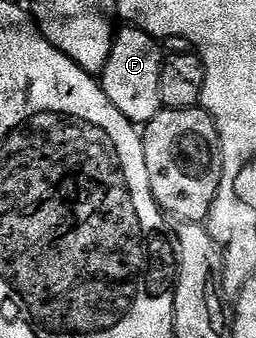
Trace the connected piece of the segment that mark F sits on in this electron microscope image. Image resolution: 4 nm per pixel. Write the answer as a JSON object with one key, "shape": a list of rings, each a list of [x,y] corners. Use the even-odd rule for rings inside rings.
{"shape":[[[133,24],[123,25],[115,33],[112,52],[108,56],[108,64],[102,69],[100,81],[102,91],[106,93],[108,100],[112,100],[116,108],[120,108],[120,112],[129,122],[151,122],[164,109],[160,96],[163,57],[163,51],[153,34],[147,34]]]}

